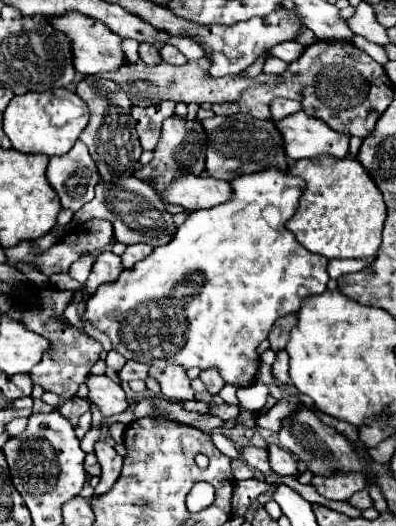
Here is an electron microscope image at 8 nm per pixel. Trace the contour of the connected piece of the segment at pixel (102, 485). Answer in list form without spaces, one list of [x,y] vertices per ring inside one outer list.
[[[98,440],[96,446],[94,446],[94,454],[98,458],[98,464],[102,468],[102,474],[100,474],[100,482],[98,486],[94,488],[94,494],[104,494],[112,488],[114,480],[120,476],[120,470],[122,470],[122,456],[104,440]]]

